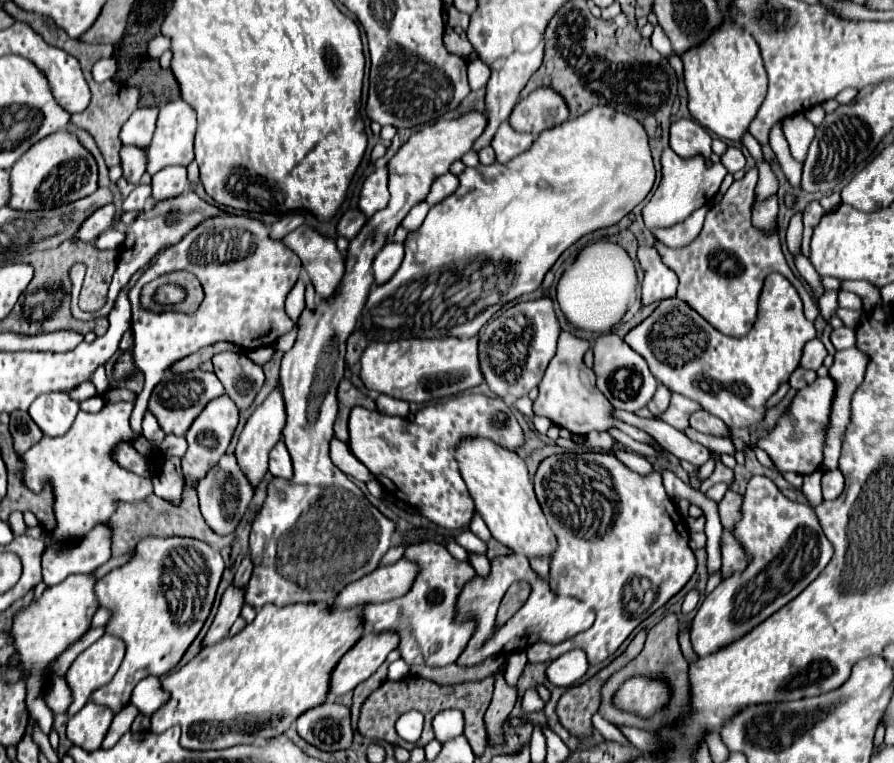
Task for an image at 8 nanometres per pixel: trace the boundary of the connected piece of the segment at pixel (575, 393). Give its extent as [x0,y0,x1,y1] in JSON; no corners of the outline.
[533,332,651,444]

